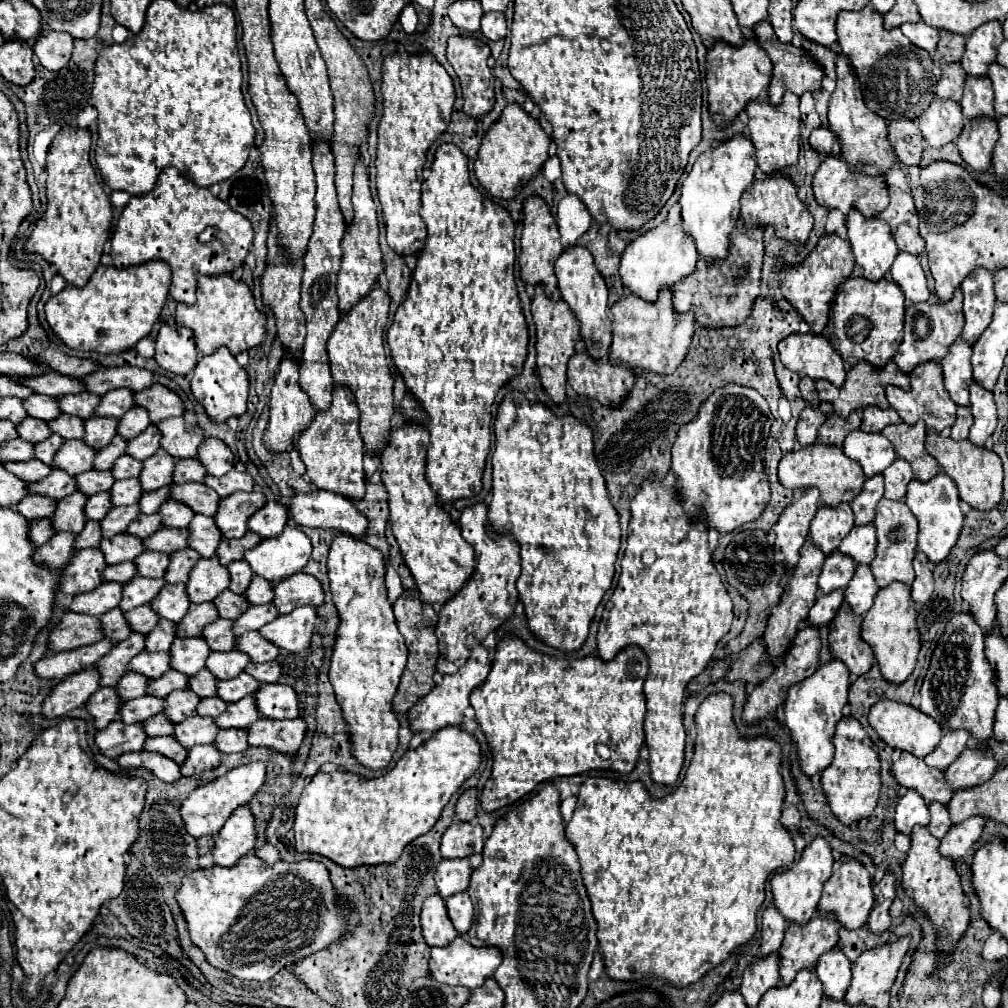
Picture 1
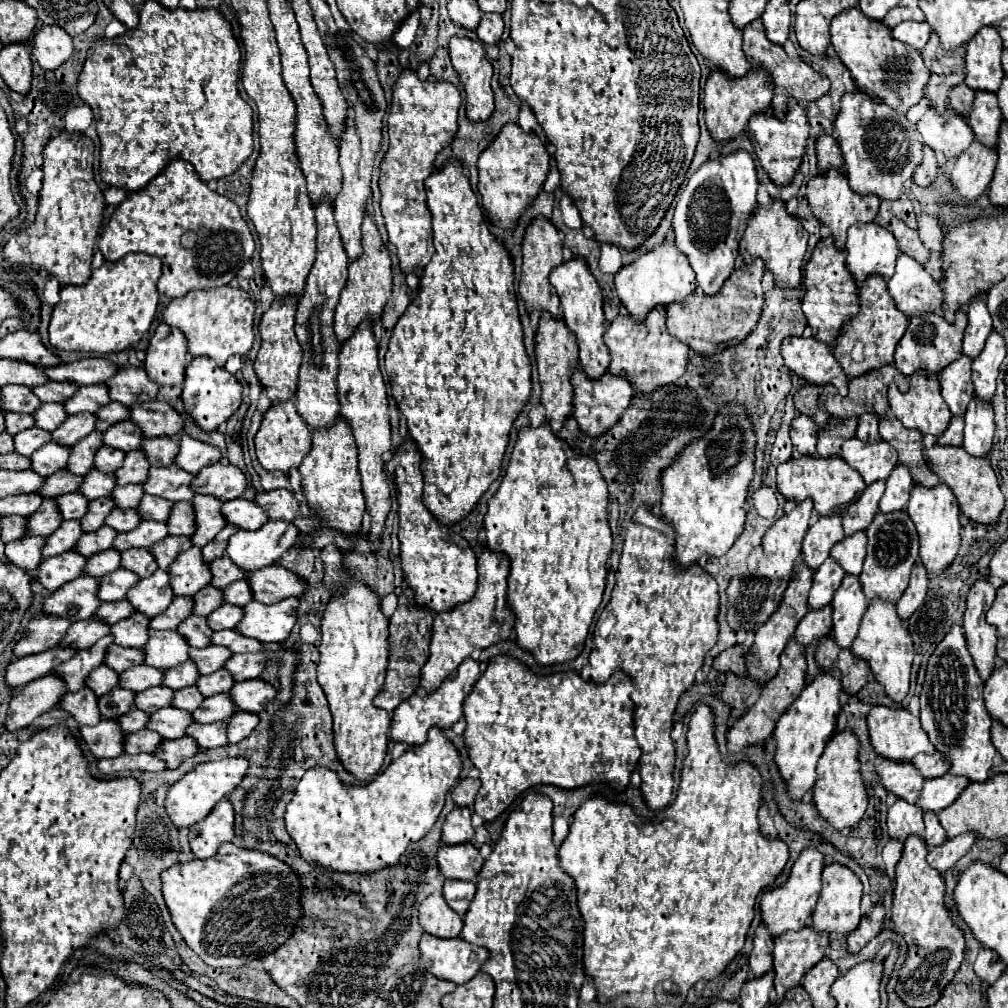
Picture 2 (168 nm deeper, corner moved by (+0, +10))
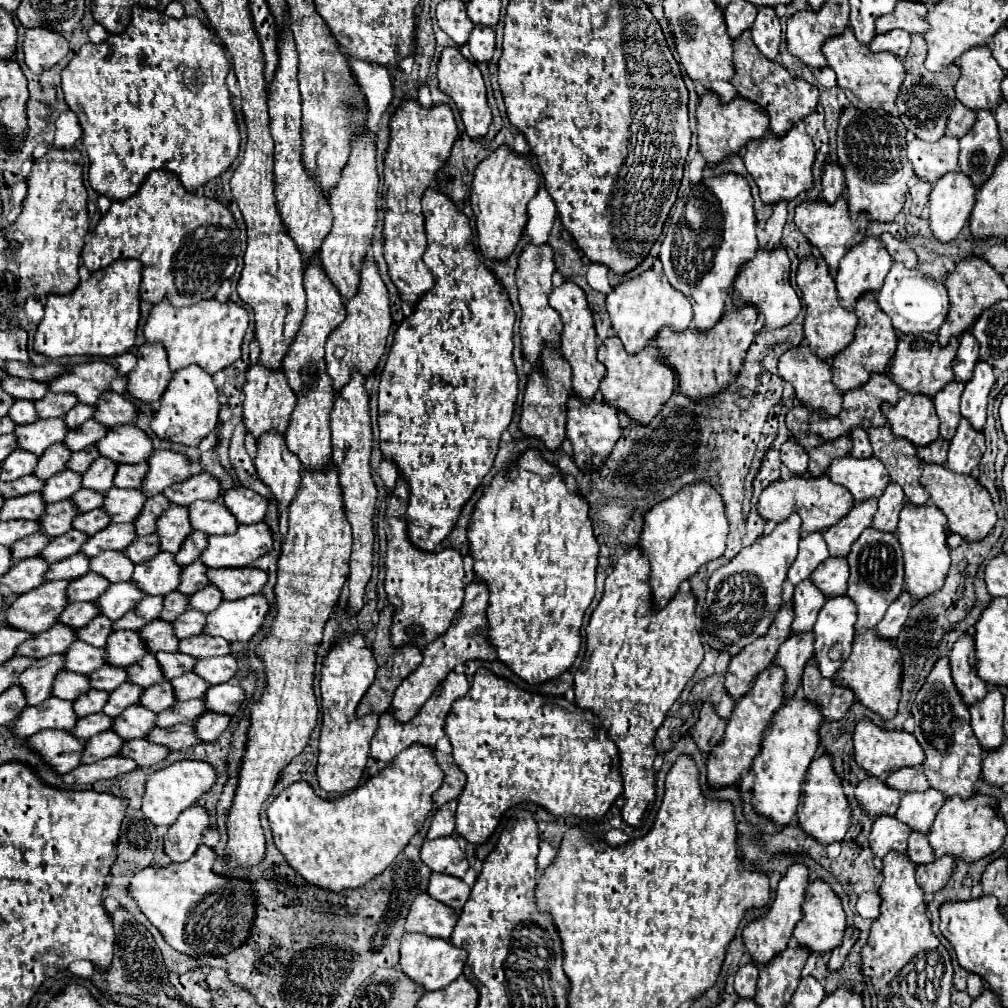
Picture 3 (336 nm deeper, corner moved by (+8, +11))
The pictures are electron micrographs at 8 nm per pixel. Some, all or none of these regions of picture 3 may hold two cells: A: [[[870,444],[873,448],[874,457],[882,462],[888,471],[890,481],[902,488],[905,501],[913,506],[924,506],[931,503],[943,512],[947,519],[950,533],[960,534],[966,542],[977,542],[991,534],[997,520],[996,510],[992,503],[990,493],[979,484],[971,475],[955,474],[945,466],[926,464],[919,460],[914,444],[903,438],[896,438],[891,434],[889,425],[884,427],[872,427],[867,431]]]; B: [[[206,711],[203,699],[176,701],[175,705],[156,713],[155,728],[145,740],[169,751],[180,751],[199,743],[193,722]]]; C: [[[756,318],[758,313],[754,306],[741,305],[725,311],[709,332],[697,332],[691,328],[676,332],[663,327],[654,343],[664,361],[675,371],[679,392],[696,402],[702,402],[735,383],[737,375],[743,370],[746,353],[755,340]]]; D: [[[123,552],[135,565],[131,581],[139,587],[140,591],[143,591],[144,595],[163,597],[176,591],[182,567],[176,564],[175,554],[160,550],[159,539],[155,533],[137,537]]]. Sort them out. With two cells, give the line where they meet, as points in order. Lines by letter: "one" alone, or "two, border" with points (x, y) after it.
A: two, border (923, 463), (920, 466), (919, 483), (927, 493), (929, 502)
B: two, border (192, 723), (180, 722), (167, 727), (155, 727)
C: one
D: two, border (161, 551), (146, 560), (134, 564)

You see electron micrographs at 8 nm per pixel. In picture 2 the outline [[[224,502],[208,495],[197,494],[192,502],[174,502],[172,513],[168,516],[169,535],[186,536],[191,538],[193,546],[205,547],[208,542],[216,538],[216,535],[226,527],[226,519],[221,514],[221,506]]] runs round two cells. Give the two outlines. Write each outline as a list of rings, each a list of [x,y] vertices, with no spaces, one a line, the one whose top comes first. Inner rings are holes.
[[[197,494],[192,501],[194,506],[197,531],[192,535],[193,546],[205,547],[208,542],[226,527],[226,519],[221,514],[224,502],[208,495]]]
[[[174,502],[172,513],[168,516],[169,535],[192,538],[197,531],[196,517],[192,502]]]

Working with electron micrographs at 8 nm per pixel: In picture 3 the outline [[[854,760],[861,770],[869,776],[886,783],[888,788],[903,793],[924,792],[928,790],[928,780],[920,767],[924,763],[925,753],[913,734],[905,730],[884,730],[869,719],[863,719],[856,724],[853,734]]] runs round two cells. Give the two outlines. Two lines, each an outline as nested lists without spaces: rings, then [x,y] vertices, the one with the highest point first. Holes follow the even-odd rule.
[[[863,719],[856,724],[853,734],[854,760],[861,770],[865,770],[869,776],[886,783],[889,774],[901,768],[920,768],[924,763],[925,753],[913,734],[905,730],[884,730],[879,728],[869,719]]]
[[[913,767],[901,768],[889,774],[886,785],[903,793],[924,792],[930,788],[923,771]]]

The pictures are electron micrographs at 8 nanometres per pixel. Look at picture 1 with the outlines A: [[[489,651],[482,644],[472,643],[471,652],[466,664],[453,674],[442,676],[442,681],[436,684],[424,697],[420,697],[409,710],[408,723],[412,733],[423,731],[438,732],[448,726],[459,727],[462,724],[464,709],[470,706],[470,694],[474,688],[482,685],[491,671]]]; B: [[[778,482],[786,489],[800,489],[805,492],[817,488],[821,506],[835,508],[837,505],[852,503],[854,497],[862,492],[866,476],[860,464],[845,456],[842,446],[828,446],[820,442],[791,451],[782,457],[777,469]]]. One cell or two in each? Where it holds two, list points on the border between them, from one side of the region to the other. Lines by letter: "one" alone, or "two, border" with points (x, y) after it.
A: one
B: one

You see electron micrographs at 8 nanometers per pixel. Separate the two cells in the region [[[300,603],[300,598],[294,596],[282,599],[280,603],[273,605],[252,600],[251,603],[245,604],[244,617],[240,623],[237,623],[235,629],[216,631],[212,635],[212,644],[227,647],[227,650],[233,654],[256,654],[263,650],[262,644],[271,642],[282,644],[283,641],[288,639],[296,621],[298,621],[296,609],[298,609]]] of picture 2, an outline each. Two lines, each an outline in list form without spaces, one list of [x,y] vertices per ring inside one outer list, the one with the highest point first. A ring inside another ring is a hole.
[[[294,596],[273,605],[252,600],[245,604],[244,617],[235,629],[248,638],[259,639],[260,644],[282,644],[298,621],[296,609],[300,603],[300,598]]]
[[[236,629],[216,631],[212,635],[212,644],[227,647],[227,650],[233,654],[256,654],[263,650],[259,639],[251,639],[241,635]]]

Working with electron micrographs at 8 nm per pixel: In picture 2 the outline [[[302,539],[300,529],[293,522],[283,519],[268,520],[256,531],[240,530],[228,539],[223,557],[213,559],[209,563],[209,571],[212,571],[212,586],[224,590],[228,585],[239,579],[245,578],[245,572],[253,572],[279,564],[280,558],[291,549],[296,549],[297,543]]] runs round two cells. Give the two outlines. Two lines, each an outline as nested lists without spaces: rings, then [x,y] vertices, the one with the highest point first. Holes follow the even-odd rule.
[[[283,519],[268,520],[260,529],[256,531],[240,530],[231,535],[228,539],[228,546],[225,548],[225,555],[232,559],[241,571],[253,572],[269,567],[269,565],[279,564],[280,558],[291,549],[296,549],[297,543],[302,539],[300,529],[293,522],[283,521]]]
[[[225,554],[209,563],[209,571],[212,571],[212,586],[219,587],[221,590],[245,578],[245,571],[241,571],[240,567],[236,566],[236,563],[233,563],[232,559]]]

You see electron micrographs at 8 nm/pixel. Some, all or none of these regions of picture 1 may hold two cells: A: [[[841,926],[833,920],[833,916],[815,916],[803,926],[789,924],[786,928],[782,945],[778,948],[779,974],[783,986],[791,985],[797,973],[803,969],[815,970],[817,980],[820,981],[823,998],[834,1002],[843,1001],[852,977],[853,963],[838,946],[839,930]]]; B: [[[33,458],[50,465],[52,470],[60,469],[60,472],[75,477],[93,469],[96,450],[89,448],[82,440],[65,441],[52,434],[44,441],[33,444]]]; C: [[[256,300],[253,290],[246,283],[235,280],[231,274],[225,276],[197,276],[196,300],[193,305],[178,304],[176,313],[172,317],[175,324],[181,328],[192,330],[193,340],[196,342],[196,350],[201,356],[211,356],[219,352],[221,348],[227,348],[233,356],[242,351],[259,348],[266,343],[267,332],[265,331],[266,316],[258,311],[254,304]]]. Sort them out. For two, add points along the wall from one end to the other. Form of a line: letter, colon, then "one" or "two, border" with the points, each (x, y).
A: two, border (836, 946), (825, 952), (817, 960), (815, 969)
B: two, border (64, 440), (53, 455), (51, 464)
C: one

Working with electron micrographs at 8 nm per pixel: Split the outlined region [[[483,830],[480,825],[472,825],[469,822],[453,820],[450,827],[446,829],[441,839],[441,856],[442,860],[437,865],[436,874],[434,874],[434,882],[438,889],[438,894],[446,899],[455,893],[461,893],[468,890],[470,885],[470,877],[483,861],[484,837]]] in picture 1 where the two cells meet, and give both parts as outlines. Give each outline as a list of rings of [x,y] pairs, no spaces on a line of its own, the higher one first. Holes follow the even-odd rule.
[[[453,820],[441,839],[441,856],[444,859],[463,859],[483,852],[484,837],[480,825]]]
[[[483,852],[474,853],[472,856],[463,859],[444,859],[439,861],[434,882],[438,889],[438,894],[446,899],[455,893],[468,890],[470,877],[482,864]]]

